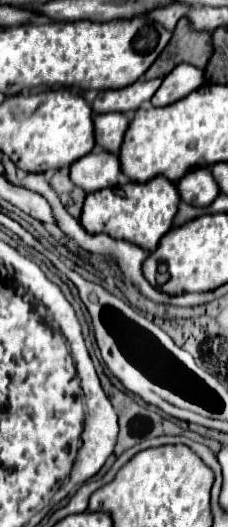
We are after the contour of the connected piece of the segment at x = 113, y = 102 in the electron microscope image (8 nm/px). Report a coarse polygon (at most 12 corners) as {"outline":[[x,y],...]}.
{"outline":[[162,79],[100,91],[92,111],[126,113],[148,101]]}

